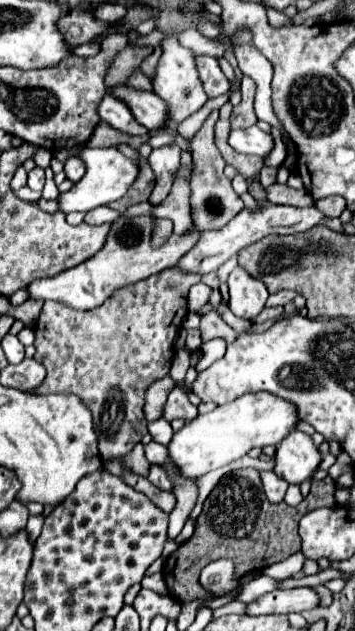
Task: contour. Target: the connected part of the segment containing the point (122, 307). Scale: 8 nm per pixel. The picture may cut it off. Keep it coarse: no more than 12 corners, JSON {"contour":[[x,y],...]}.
{"contour":[[169,267],[93,311],[45,303],[33,395],[73,393],[103,463],[147,433],[147,387],[201,275]]}

